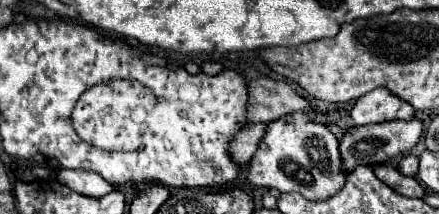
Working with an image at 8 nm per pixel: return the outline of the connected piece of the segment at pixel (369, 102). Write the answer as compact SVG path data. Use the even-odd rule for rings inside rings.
M373 89L371 93L359 97L351 109L351 117L357 125L385 123L385 121L411 121L415 117L415 109L405 101L399 101L387 89Z

